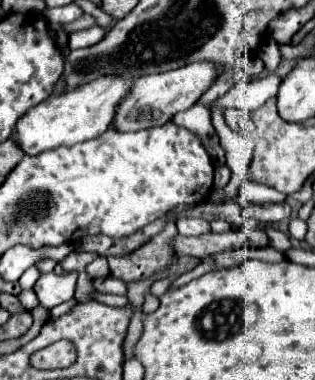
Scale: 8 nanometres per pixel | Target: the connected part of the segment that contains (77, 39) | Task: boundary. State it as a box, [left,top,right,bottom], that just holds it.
[70,26,106,48]

